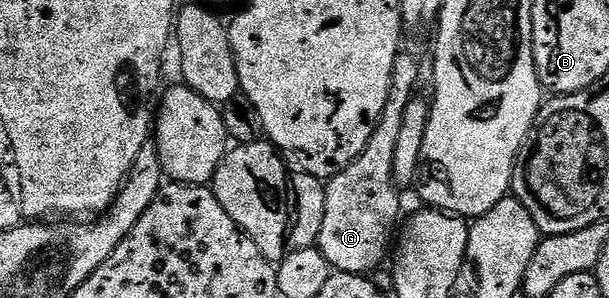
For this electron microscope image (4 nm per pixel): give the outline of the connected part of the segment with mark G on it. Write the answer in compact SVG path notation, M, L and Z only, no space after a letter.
M399 53L392 68L388 104L384 104L384 112L372 132L372 140L368 140L368 148L364 148L361 156L347 170L335 174L325 183L326 207L316 248L339 274L369 275L369 270L376 269L385 260L386 253L391 253L400 226L398 213L402 210L402 202L398 199L400 190L394 182L393 161L404 123L404 110L415 97L414 89L418 86L421 72L412 55Z

